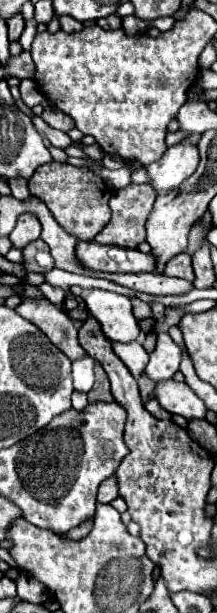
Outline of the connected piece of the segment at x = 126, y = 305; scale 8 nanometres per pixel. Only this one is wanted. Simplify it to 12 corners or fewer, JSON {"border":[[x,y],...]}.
{"border":[[102,289],[86,293],[90,315],[110,341],[140,337],[128,297]]}

